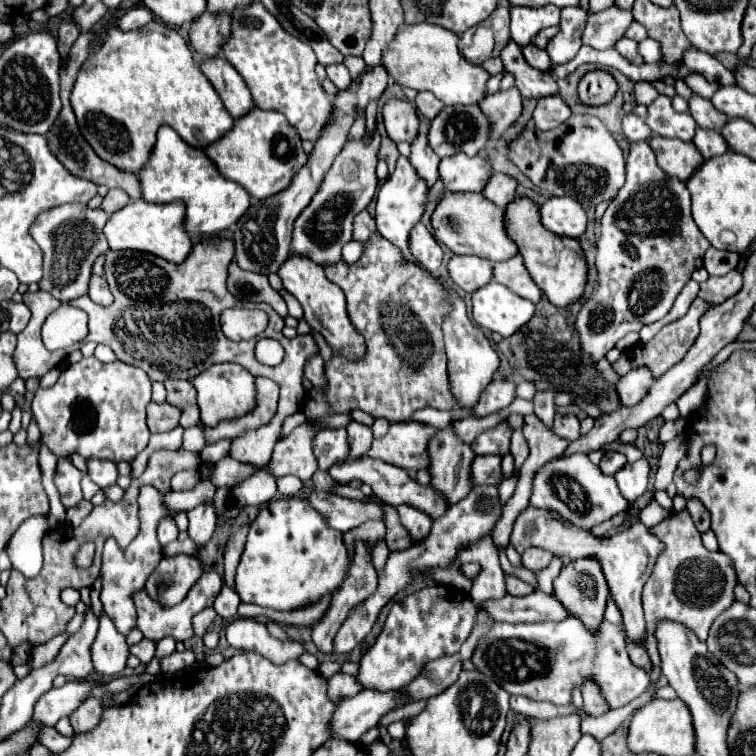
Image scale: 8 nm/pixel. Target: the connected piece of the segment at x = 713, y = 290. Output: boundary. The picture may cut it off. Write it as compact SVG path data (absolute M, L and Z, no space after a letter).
M735 269L723 277L709 277L705 283L701 283L699 297L703 297L709 303L709 309L713 309L713 307L725 303L725 299L737 295L741 285L743 285L743 277Z

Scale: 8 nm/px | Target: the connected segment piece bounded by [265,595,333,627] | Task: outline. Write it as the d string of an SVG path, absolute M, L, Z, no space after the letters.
M323 595L323 599L319 599L319 603L311 603L311 607L301 607L299 611L271 611L271 609L267 609L265 615L277 623L283 623L283 625L311 627L311 623L321 619L323 611L327 611L327 607L331 605L331 597L333 595Z

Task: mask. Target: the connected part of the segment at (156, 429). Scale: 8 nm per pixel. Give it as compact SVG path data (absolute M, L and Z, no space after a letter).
M155 403L147 405L147 427L151 433L165 433L179 425L179 409L169 403Z

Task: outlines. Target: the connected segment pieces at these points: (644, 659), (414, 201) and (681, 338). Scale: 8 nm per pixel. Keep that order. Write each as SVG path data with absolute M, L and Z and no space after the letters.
M625 633L625 643L627 643L627 653L629 653L629 657L631 657L631 663L635 663L635 667L651 673L651 667L653 667L653 665L651 665L651 659L649 659L647 651L645 651L641 645L637 645L635 641L631 641L631 639L627 637L627 633Z
M399 157L395 173L387 177L387 181L381 185L381 189L377 193L377 213L375 213L377 231L401 251L401 257L405 263L413 263L413 265L421 267L423 271L427 271L427 269L411 255L411 249L407 247L407 243L409 243L409 231L415 223L419 223L419 219L425 211L425 205L427 205L427 185L423 183L423 179L419 179L415 175L415 169L411 167L409 159Z
M695 299L691 309L687 311L685 317L681 317L679 321L673 321L669 325L665 325L649 343L637 343L633 345L629 351L623 353L621 357L621 363L615 361L611 367L615 373L625 373L629 369L635 369L635 367L649 367L649 371L653 371L653 379L659 379L669 367L673 367L675 363L679 363L685 353L691 349L691 345L695 343L697 335L699 335L699 317L705 313L705 301L703 299Z

